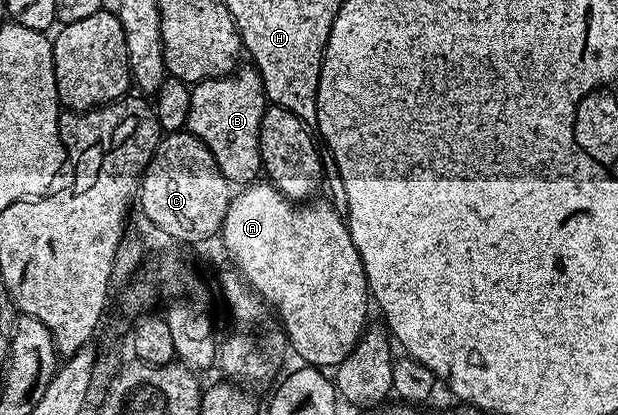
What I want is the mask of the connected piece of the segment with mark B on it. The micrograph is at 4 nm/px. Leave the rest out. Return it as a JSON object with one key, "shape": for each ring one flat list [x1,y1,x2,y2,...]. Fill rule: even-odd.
{"shape":[[247,67,243,73,238,72,231,72,225,77,211,77,191,88,186,129,196,135,208,151,212,151,216,167,220,167,231,186,245,187,257,182,262,173,260,119,268,102,258,70]]}

